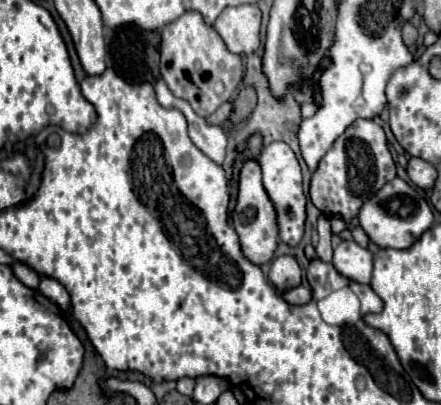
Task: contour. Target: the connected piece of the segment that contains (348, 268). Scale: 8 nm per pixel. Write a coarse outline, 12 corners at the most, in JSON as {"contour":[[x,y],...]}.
{"contour":[[342,240],[332,264],[342,276],[368,284],[374,256],[354,240]]}

